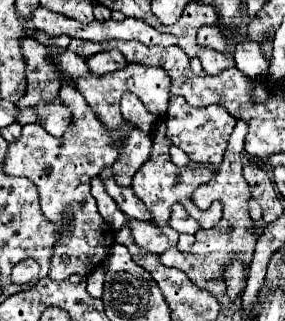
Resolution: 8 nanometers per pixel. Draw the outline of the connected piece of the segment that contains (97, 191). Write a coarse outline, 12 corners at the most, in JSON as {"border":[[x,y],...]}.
{"border":[[91,178],[91,196],[99,214],[115,230],[125,226],[125,214],[107,194],[99,178]]}

